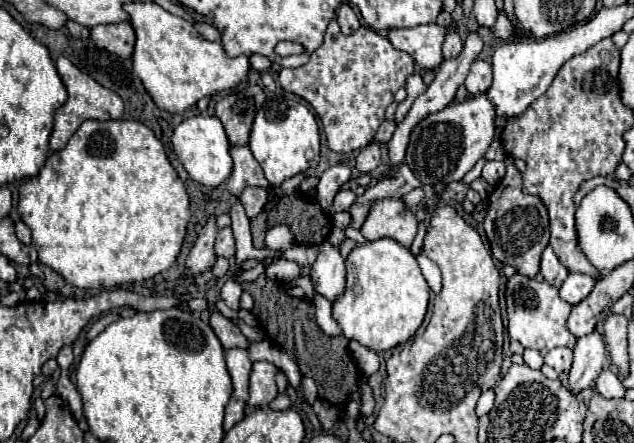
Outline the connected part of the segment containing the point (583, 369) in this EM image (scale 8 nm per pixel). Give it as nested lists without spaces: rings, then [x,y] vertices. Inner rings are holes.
[[[593,331],[585,337],[577,339],[573,367],[569,371],[569,385],[573,391],[581,391],[593,387],[601,367],[605,365],[605,341],[599,331]]]

